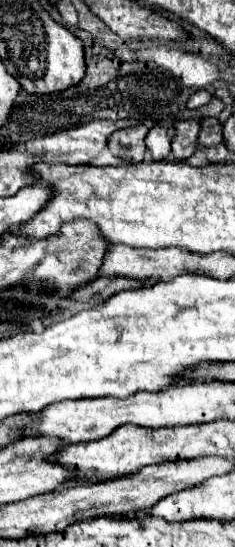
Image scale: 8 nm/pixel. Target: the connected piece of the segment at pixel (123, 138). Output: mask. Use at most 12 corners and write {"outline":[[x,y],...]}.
{"outline":[[144,124],[118,130],[108,148],[122,160],[144,160]]}

